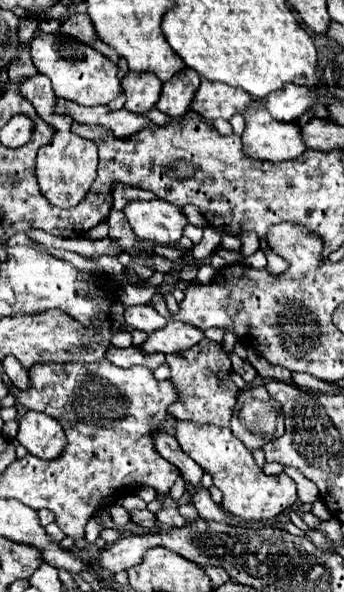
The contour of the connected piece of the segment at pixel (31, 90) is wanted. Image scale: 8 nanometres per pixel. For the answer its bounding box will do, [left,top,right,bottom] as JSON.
[18,75,72,127]

